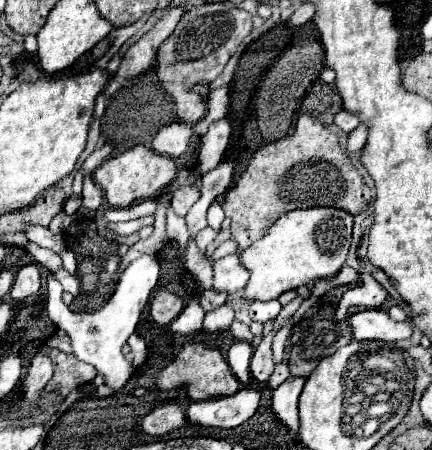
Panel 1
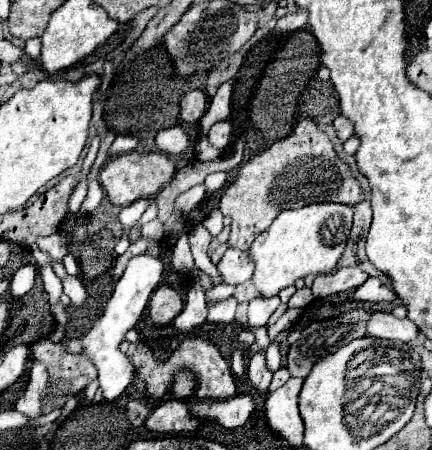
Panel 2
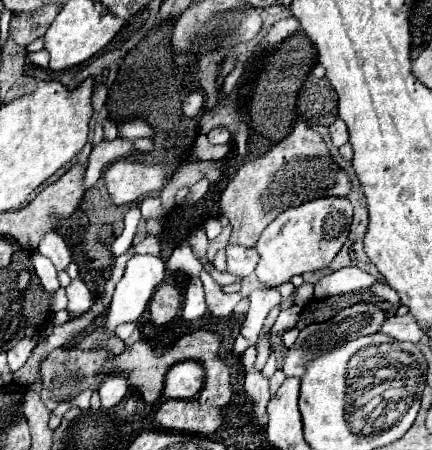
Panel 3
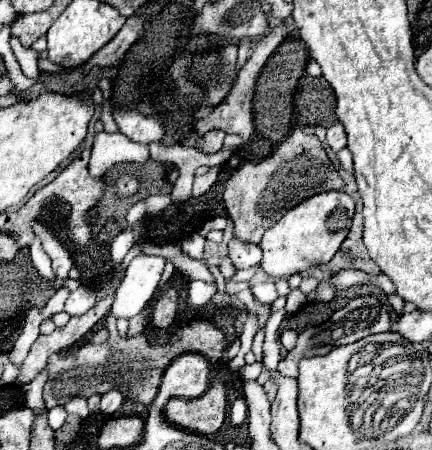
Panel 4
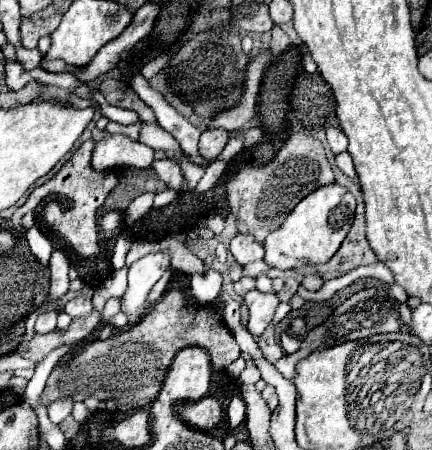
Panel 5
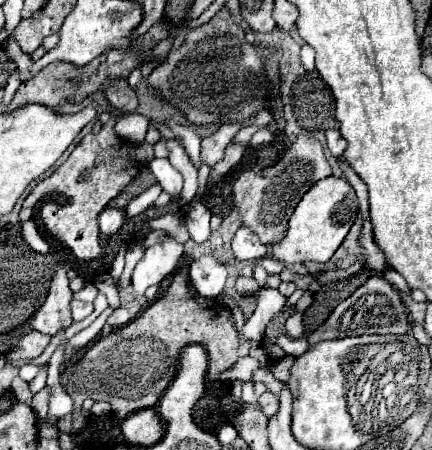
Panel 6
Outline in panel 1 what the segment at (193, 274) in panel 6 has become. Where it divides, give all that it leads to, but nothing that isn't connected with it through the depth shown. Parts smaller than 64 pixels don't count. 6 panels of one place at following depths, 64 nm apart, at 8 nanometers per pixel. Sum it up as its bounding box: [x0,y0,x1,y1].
[170,296,204,334]

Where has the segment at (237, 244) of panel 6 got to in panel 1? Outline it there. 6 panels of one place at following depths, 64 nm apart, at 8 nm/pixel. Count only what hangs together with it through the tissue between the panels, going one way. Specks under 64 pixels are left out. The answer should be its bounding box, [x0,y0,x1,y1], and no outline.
[214,252,250,292]

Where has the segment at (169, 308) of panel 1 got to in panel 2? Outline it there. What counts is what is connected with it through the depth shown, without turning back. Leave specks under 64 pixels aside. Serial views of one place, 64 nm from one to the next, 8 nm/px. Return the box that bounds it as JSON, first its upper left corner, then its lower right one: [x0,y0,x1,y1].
[149,284,184,326]

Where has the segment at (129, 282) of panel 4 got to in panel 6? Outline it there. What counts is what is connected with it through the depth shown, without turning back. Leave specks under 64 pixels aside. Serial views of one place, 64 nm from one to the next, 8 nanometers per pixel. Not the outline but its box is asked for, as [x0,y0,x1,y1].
[132,236,184,296]

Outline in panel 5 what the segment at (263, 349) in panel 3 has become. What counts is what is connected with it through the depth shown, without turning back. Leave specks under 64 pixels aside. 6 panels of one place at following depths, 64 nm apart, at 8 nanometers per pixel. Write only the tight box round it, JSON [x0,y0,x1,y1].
[239,365,261,384]

